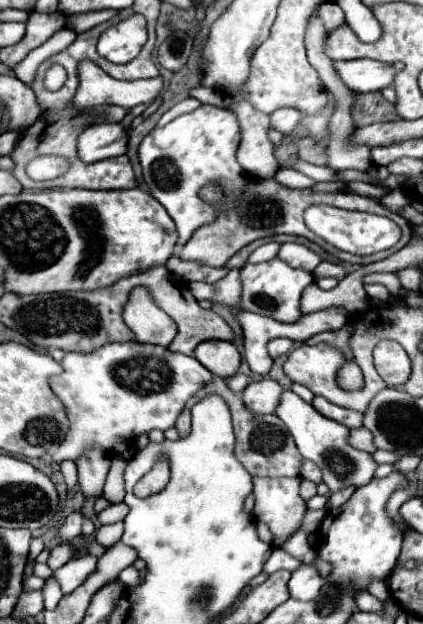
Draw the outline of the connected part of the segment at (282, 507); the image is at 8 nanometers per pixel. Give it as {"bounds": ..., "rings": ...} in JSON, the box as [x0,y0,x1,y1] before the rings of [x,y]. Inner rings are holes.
{"bounds":[254,478,306,546],"rings":[[[254,478],[254,516],[270,526],[274,546],[282,546],[302,526],[306,504],[298,488],[300,478]]]}

